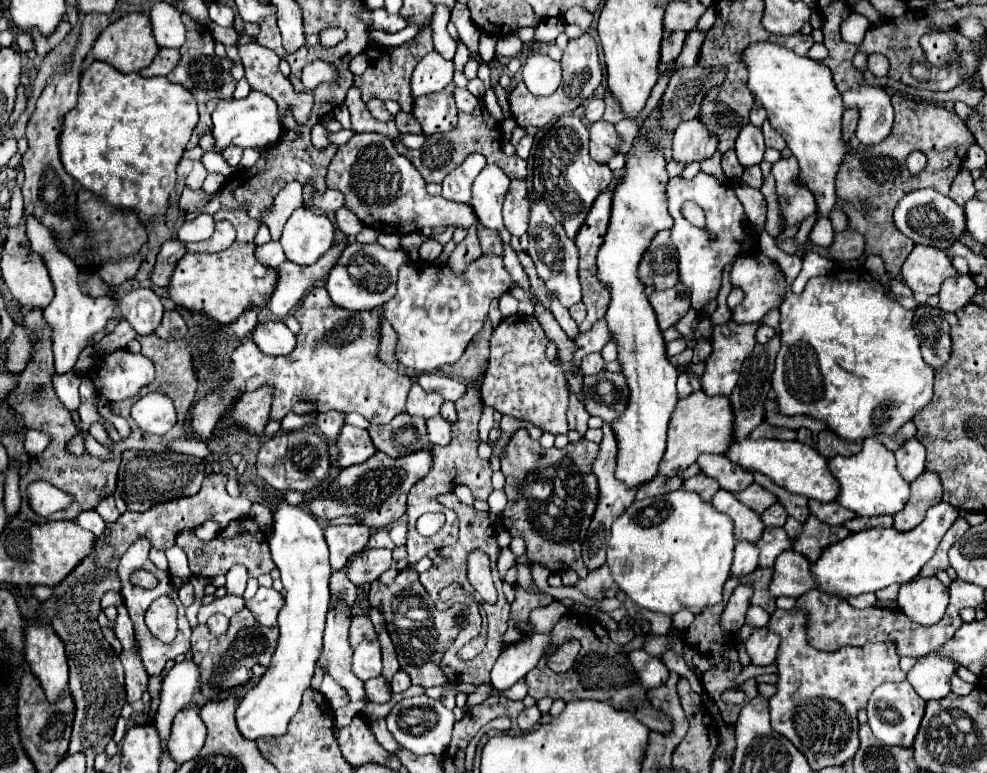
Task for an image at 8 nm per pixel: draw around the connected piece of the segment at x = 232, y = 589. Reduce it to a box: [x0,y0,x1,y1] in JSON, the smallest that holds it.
[226,565,248,595]

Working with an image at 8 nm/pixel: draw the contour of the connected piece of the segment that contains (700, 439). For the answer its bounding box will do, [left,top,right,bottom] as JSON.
[658,391,732,477]

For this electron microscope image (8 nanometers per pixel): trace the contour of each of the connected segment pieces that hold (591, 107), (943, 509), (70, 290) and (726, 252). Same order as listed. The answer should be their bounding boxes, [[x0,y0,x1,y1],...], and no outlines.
[[584,97,604,123],[810,501,958,599],[24,215,114,373],[668,173,755,309]]

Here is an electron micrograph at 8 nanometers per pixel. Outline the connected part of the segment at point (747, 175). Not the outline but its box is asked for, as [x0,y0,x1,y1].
[741,165,763,190]

